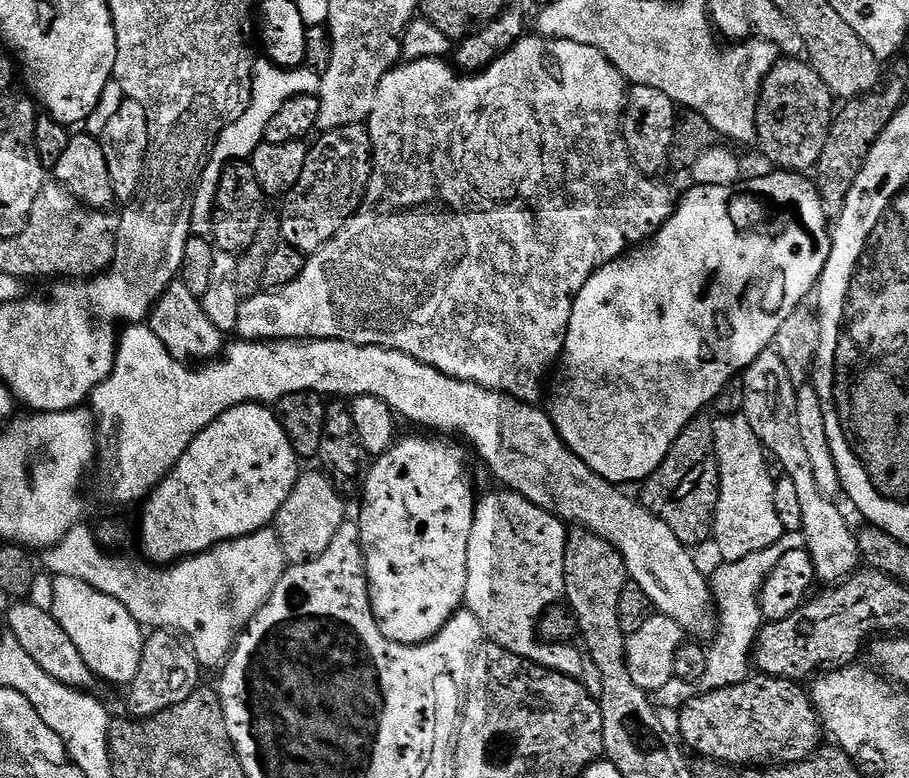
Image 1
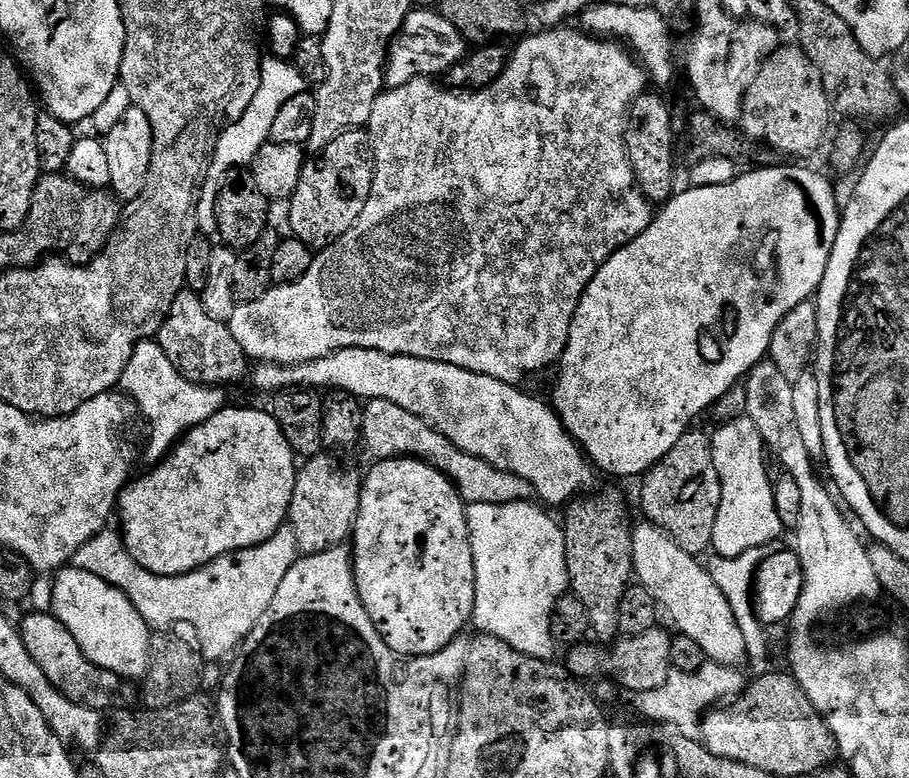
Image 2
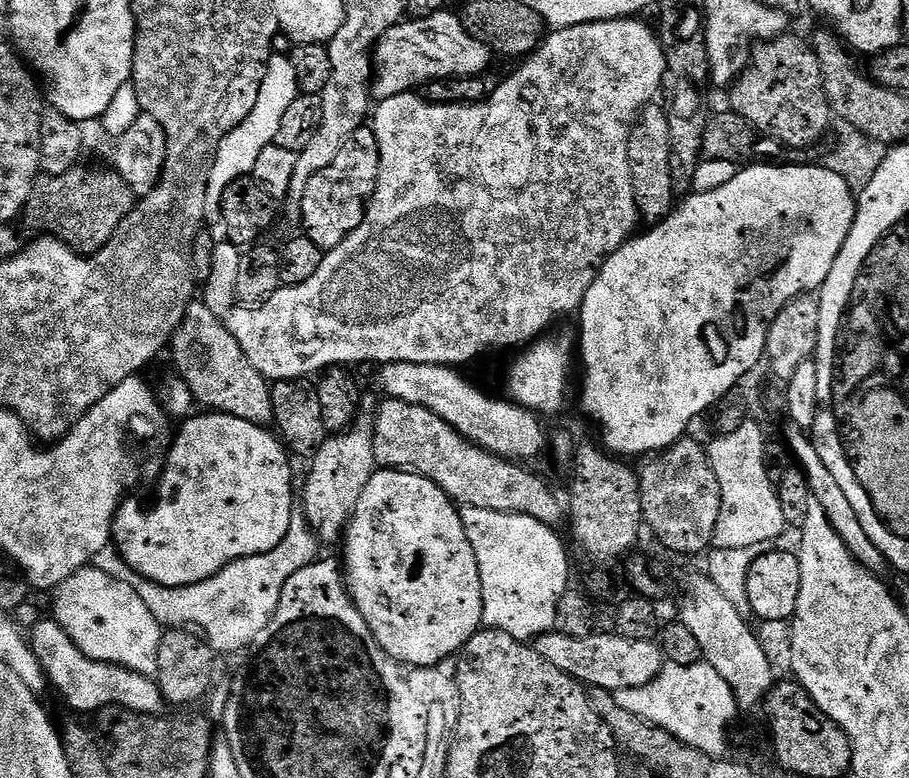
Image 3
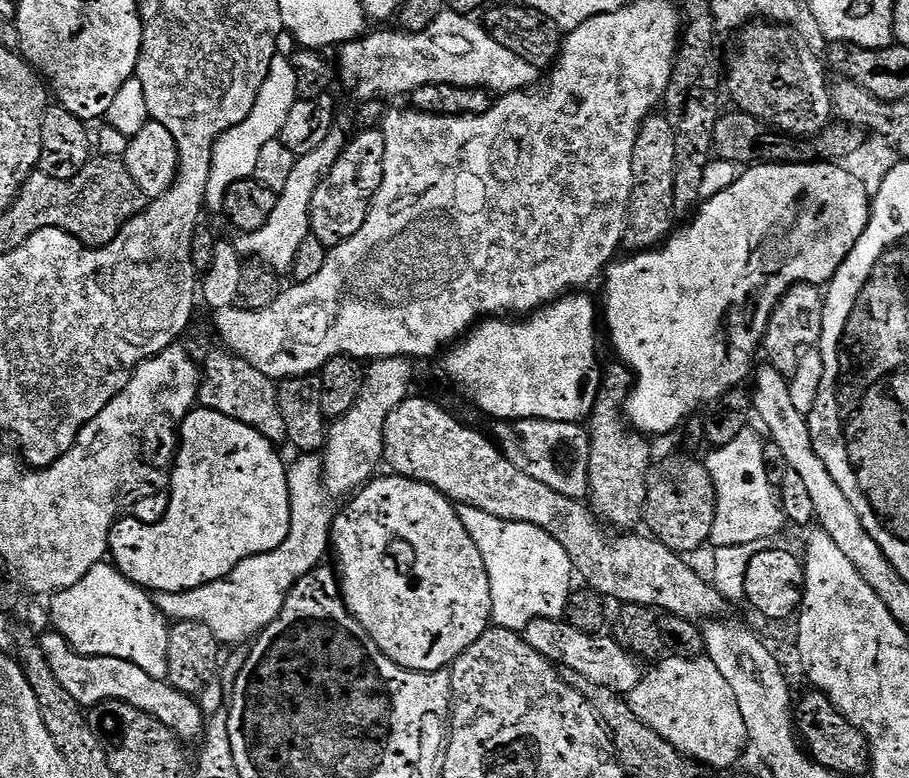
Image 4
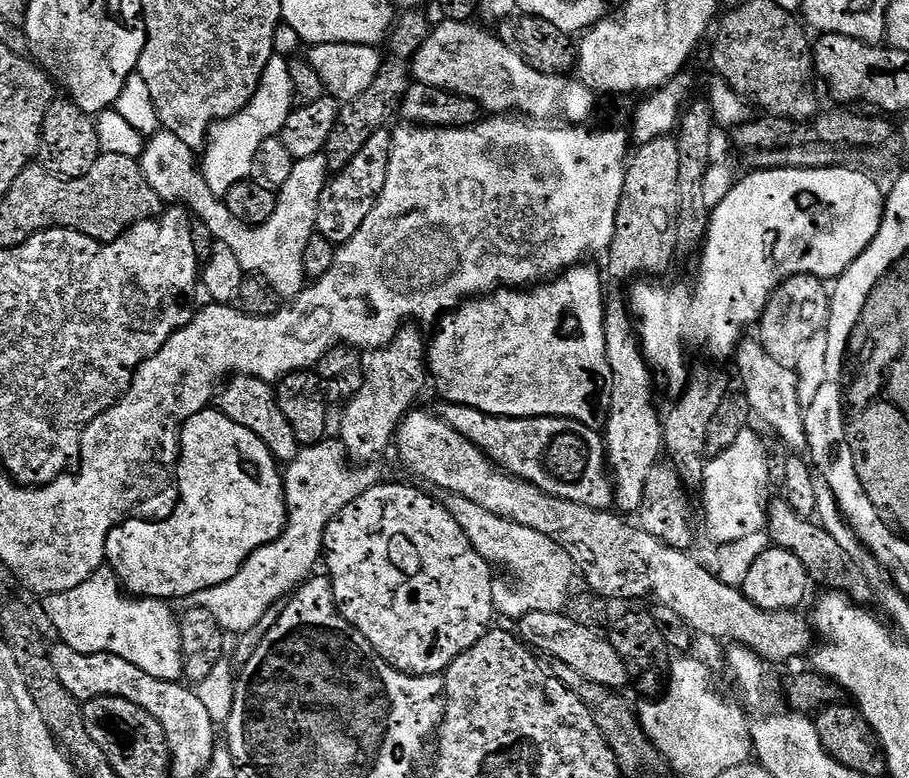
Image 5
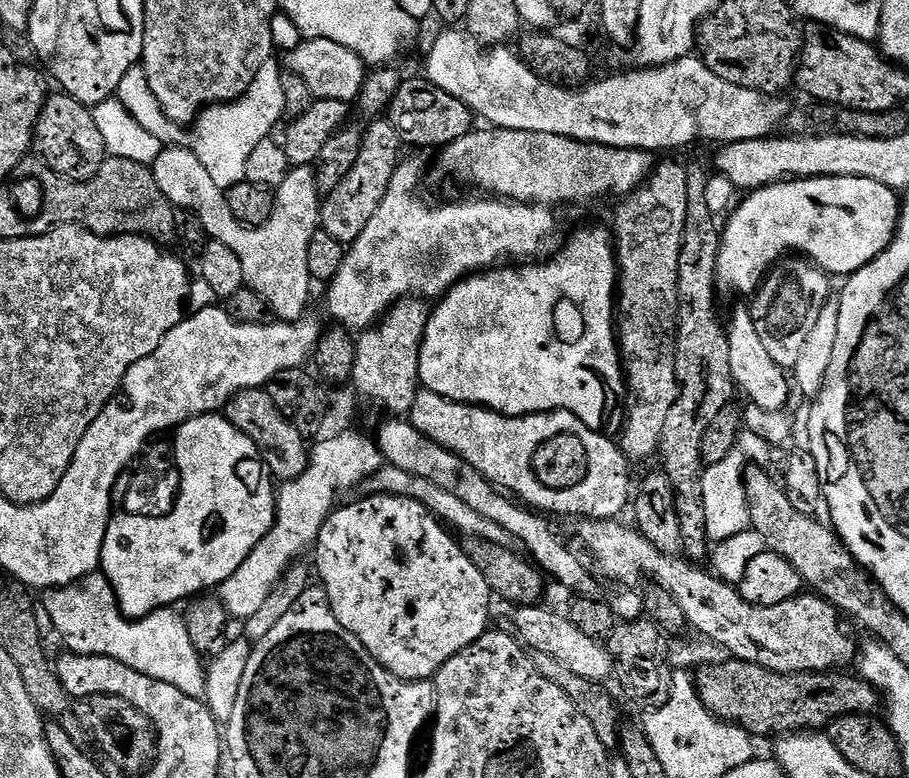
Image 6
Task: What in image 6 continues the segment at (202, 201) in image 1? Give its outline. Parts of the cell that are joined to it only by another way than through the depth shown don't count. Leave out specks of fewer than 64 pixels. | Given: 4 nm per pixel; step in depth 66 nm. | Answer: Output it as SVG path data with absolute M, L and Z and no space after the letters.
M275 59L268 60L262 70L258 70L258 78L250 82L250 90L237 100L226 104L209 104L191 125L192 141L190 147L193 154L206 166L206 174L214 178L214 186L228 189L241 184L246 174L246 161L250 158L254 146L258 142L269 139L279 120L285 119L284 99L282 98L282 78L284 72L276 65Z

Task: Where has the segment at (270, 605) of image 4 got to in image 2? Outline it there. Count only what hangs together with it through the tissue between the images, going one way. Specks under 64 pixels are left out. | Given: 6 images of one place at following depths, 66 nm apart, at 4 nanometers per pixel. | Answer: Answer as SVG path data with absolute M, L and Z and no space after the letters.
M105 530L90 538L90 542L76 552L75 567L122 590L122 594L134 602L134 610L142 614L149 628L172 630L175 624L189 624L200 639L198 648L205 661L223 661L223 656L231 657L243 645L254 626L258 626L262 614L270 610L282 578L290 574L290 566L302 555L294 534L288 530L283 533L284 540L273 538L244 552L231 552L181 576L163 576L134 562L130 550L124 547L123 535L112 531Z

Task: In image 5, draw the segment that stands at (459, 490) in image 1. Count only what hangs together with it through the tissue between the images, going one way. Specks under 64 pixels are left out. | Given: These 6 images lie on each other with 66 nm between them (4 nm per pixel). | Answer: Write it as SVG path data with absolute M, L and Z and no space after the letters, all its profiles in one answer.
M388 483L376 484L370 490L366 490L366 494L354 498L354 502L350 502L350 506L346 506L346 510L338 513L330 522L330 526L326 526L322 556L326 564L328 560L326 575L332 581L332 597L336 599L340 616L346 618L346 622L353 624L364 635L366 642L370 642L370 646L374 646L374 650L378 650L380 657L390 666L394 666L399 672L409 672L412 676L443 674L448 671L454 658L470 650L470 646L474 646L474 642L478 642L493 627L492 616L494 617L494 605L497 598L497 593L492 592L494 568L482 558L482 554L478 554L478 550L474 550L462 526L458 526L458 522L450 518L450 514L437 502L435 495L428 493L427 496L426 493L419 492L418 489L411 488L408 484Z

